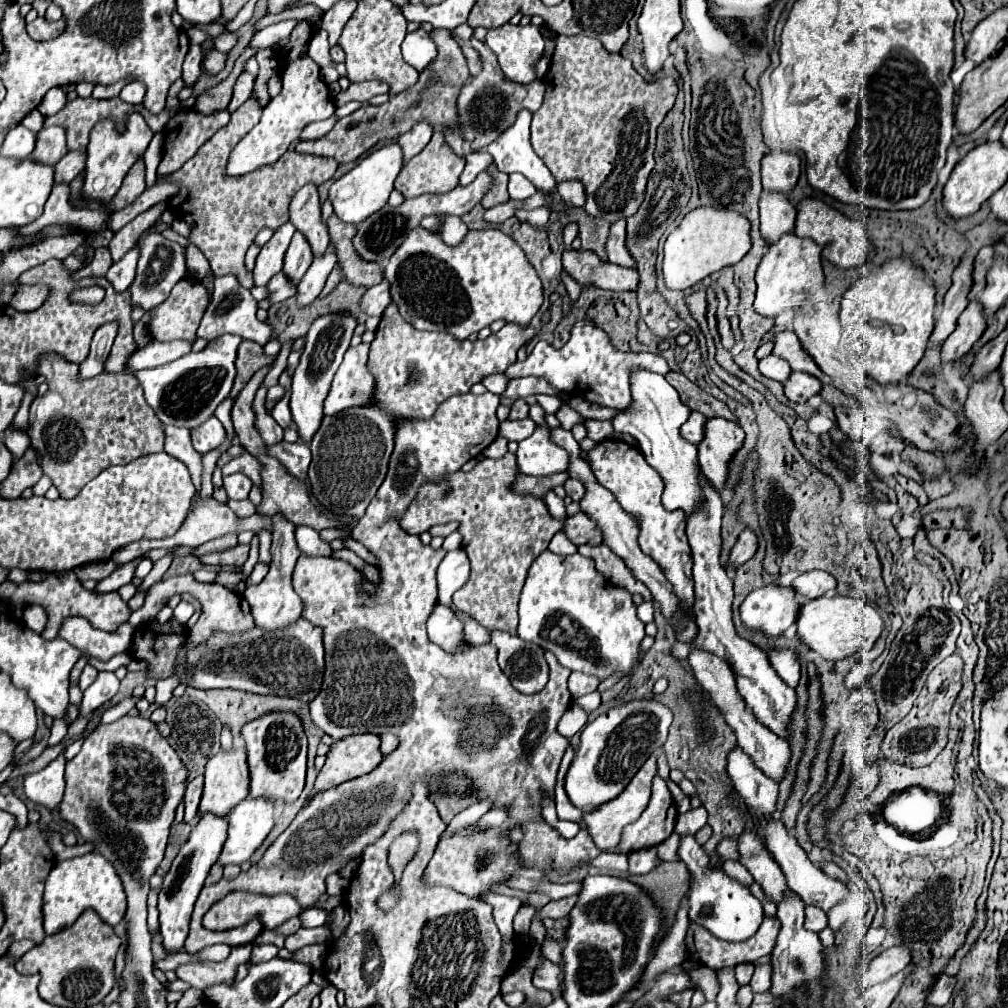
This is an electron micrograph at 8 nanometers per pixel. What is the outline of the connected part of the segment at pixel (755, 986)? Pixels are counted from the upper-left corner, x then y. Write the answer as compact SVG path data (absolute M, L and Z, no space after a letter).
M769 963L755 967L751 978L751 989L753 993L765 993L769 989Z

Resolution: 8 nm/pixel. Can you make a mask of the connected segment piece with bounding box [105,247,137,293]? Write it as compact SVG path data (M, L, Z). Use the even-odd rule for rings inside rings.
M137 247L131 249L119 263L113 263L105 277L117 293L123 293L129 287L129 281L133 281L135 267L137 267Z

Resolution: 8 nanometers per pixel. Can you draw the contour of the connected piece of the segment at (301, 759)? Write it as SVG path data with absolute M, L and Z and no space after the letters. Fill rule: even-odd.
M269 711L243 727L247 743L249 771L251 771L251 797L269 797L281 801L295 801L305 785L307 771L307 735L301 719L293 711Z

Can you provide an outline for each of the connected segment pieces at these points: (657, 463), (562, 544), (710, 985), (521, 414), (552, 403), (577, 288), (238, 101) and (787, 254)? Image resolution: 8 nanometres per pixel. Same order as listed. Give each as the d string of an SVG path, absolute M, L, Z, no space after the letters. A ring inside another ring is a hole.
M647 369L631 371L631 405L613 417L613 427L619 433L629 433L637 439L639 451L647 459L647 463L661 475L665 483L665 491L661 503L667 511L681 509L685 513L685 521L699 509L703 501L701 491L701 469L697 461L697 445L689 443L681 437L679 427L689 419L691 409L681 403L679 393L667 383L667 379L659 373Z
M557 533L557 537L549 543L549 549L557 555L573 555L577 553L577 547L565 537L565 533Z
M699 967L699 969L687 971L687 973L697 981L697 989L705 991L705 999L707 1001L715 1001L717 993L719 993L719 979L717 979L717 975L709 967Z
M517 399L511 407L509 419L525 419L529 415L529 403L525 399Z
M537 394L535 397L538 404L541 405L548 414L554 414L562 405L561 400L555 396Z
M565 271L561 272L561 279L563 279L563 285L565 285L565 291L567 291L567 295L569 295L569 299L571 299L571 303L573 301L577 301L577 297L579 297L579 293L581 293L581 285L577 283L577 281L573 281Z
M247 71L239 75L239 79L237 79L237 83L235 83L235 89L233 89L233 99L231 99L229 107L227 107L229 113L233 113L235 109L239 109L239 107L251 97L253 85L255 85L255 75L251 75L251 73L247 73Z
M785 233L775 243L767 247L767 253L761 257L761 263L755 271L757 281L757 299L755 309L765 317L777 317L787 307L795 309L811 297L811 289L823 287L821 271L821 249L813 239L801 239L795 233Z

